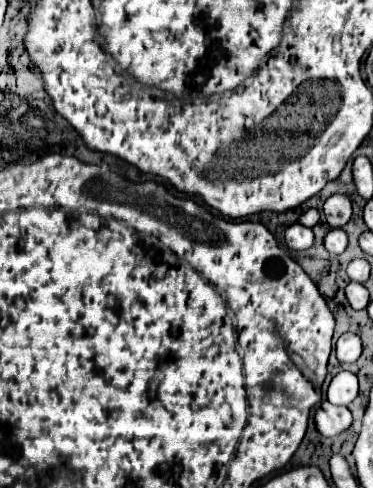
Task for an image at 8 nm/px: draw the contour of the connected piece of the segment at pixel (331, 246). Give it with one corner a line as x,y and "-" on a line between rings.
332,229
332,231
326,235
326,239
324,239
324,247
326,247
326,251
332,253
332,255
344,253
346,245
348,245
348,235
346,235
346,231
342,231
342,229

